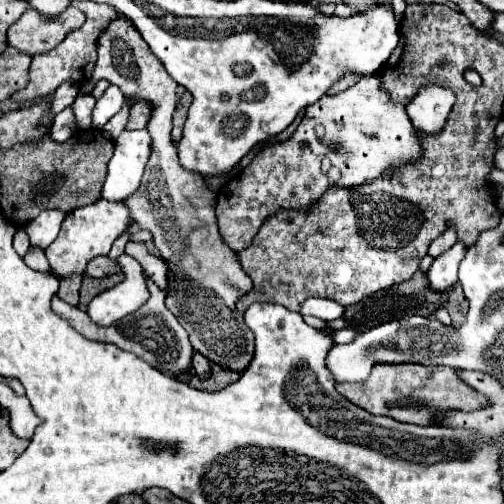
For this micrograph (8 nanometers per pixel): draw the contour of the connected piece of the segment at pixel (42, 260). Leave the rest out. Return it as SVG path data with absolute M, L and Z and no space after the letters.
M30 248L28 254L24 256L24 262L36 272L52 272L48 266L48 260L44 256L44 250L40 250L40 248Z

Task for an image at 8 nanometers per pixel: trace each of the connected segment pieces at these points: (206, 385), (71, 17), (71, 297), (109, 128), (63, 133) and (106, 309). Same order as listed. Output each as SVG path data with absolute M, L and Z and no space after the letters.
M210 364L210 376L208 378L200 378L198 374L194 374L188 384L194 388L204 388L204 390L220 390L222 386L228 386L228 384L236 382L238 378L240 378L240 372L222 368L220 364Z
M68 6L58 16L44 16L42 12L28 8L18 22L10 26L8 44L28 56L46 54L82 24L84 14L74 6Z
M70 274L66 278L60 278L60 290L58 296L66 302L70 302L72 306L78 304L78 294L80 294L80 286L82 286L82 274Z
M126 102L126 104L122 106L122 110L104 126L104 130L106 130L112 138L118 138L118 134L126 128L126 120L128 120L128 110L130 110L130 106L132 106L132 102Z
M71 106L56 115L49 135L56 142L65 142L77 130L76 120Z
M122 254L116 258L116 264L126 274L124 282L98 294L86 308L86 314L98 326L112 326L120 318L136 312L150 296L142 276L142 268L132 256Z

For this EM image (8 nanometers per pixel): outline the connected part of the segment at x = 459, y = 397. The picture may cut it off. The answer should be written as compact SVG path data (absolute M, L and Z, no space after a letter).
M380 364L372 368L372 374L368 380L364 382L356 382L356 384L336 384L336 390L350 400L352 404L362 406L364 410L372 412L372 414L382 414L382 416L390 416L394 420L400 422L410 422L410 424L420 424L420 426L430 426L436 422L436 412L438 410L476 410L480 406L486 406L486 398L482 394L478 394L476 390L472 390L468 384L464 384L458 376L456 370L448 368L448 366L422 366L422 364Z

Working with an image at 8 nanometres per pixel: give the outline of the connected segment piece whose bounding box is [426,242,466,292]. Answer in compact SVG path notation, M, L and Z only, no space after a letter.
M456 242L448 252L438 256L430 270L426 272L428 284L434 292L446 292L458 282L458 266L464 260L466 246Z

